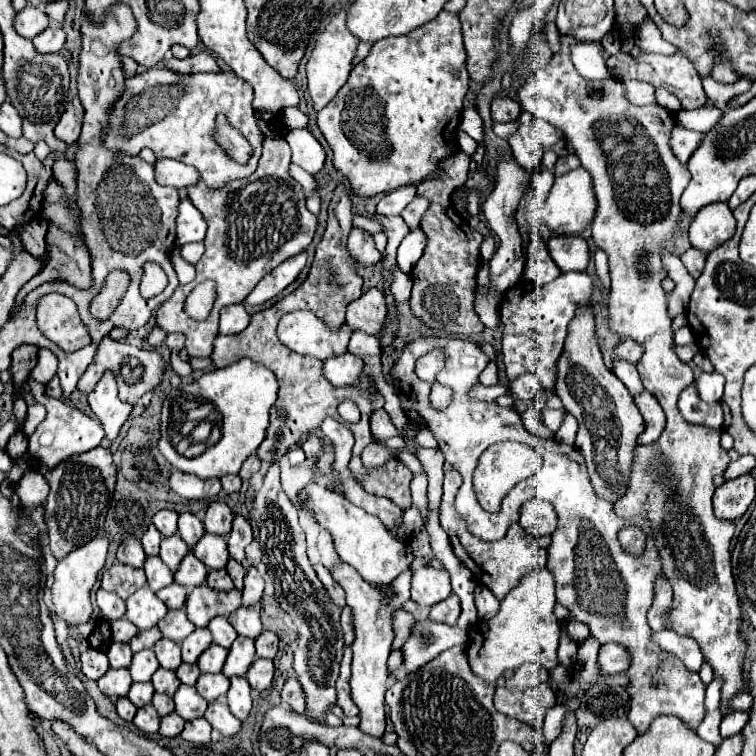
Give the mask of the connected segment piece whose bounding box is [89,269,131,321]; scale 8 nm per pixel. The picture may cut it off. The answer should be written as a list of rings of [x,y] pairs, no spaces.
[[[121,269],[111,271],[107,275],[101,291],[89,303],[89,313],[99,321],[109,319],[113,315],[115,307],[121,303],[129,283],[131,283],[131,275],[127,275],[127,271],[121,271]]]

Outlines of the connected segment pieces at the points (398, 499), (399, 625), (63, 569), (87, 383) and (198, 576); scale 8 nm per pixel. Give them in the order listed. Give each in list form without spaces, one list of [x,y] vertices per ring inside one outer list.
[[[389,461],[379,469],[369,469],[367,477],[357,477],[365,491],[373,495],[387,497],[395,501],[399,507],[407,509],[411,505],[411,493],[409,493],[409,481],[413,473],[409,467],[401,461]]]
[[[395,611],[391,615],[391,629],[393,629],[393,635],[395,635],[393,645],[391,645],[393,649],[399,649],[403,645],[403,639],[407,639],[413,621],[415,621],[413,615],[407,613],[407,611]]]
[[[95,537],[89,543],[73,549],[67,557],[63,557],[59,561],[59,565],[55,567],[55,583],[51,587],[57,619],[63,619],[67,625],[81,625],[81,623],[89,621],[91,611],[93,611],[91,603],[89,603],[89,593],[91,593],[91,587],[93,587],[93,583],[97,579],[97,573],[105,565],[107,547],[109,547],[107,539]]]
[[[107,335],[105,339],[99,341],[93,363],[87,367],[87,371],[79,379],[79,393],[87,395],[95,387],[95,383],[99,381],[99,373],[107,373],[107,371],[115,375],[115,381],[117,381],[117,387],[119,387],[119,399],[129,403],[129,405],[135,405],[143,397],[145,391],[149,391],[149,389],[153,389],[153,387],[157,387],[161,383],[165,363],[163,363],[163,357],[159,353],[137,349],[131,343],[115,341],[115,339],[111,339]]]
[[[191,551],[183,557],[177,573],[175,573],[175,581],[187,589],[195,587],[195,585],[201,585],[205,583],[205,577],[207,577],[207,567],[195,559],[195,555],[191,555]]]

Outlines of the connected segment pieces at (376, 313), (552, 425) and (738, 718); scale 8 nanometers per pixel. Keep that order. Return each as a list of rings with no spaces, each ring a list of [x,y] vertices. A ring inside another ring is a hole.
[[[369,287],[359,299],[347,305],[347,323],[353,331],[365,331],[371,335],[379,335],[381,319],[387,313],[385,293],[377,287]]]
[[[543,409],[541,411],[541,421],[555,433],[559,429],[561,421],[563,421],[563,415],[565,415],[563,409],[559,409],[559,411],[555,411],[555,409]]]
[[[736,711],[723,717],[720,724],[722,738],[728,738],[741,731],[748,720],[749,714],[744,711]]]

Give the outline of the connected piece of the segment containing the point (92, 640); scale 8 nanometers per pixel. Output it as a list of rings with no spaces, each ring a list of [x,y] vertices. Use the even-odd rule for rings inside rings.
[[[97,619],[95,621],[95,629],[93,633],[87,637],[89,645],[99,649],[99,651],[107,651],[107,647],[111,645],[111,627],[109,627],[109,621],[107,619]]]

